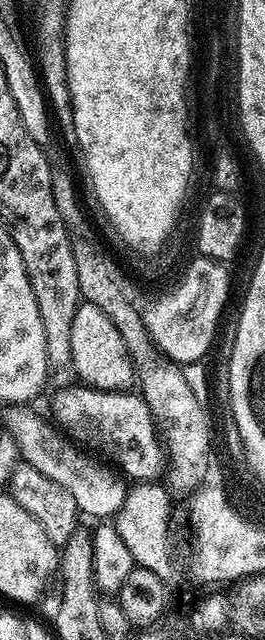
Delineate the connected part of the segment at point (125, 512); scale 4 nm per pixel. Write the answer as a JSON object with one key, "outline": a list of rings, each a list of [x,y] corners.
{"outline":[[[135,483],[127,490],[127,498],[113,518],[115,530],[121,535],[125,547],[133,555],[136,565],[161,575],[161,579],[174,583],[179,577],[179,565],[171,550],[171,497],[159,483]]]}

